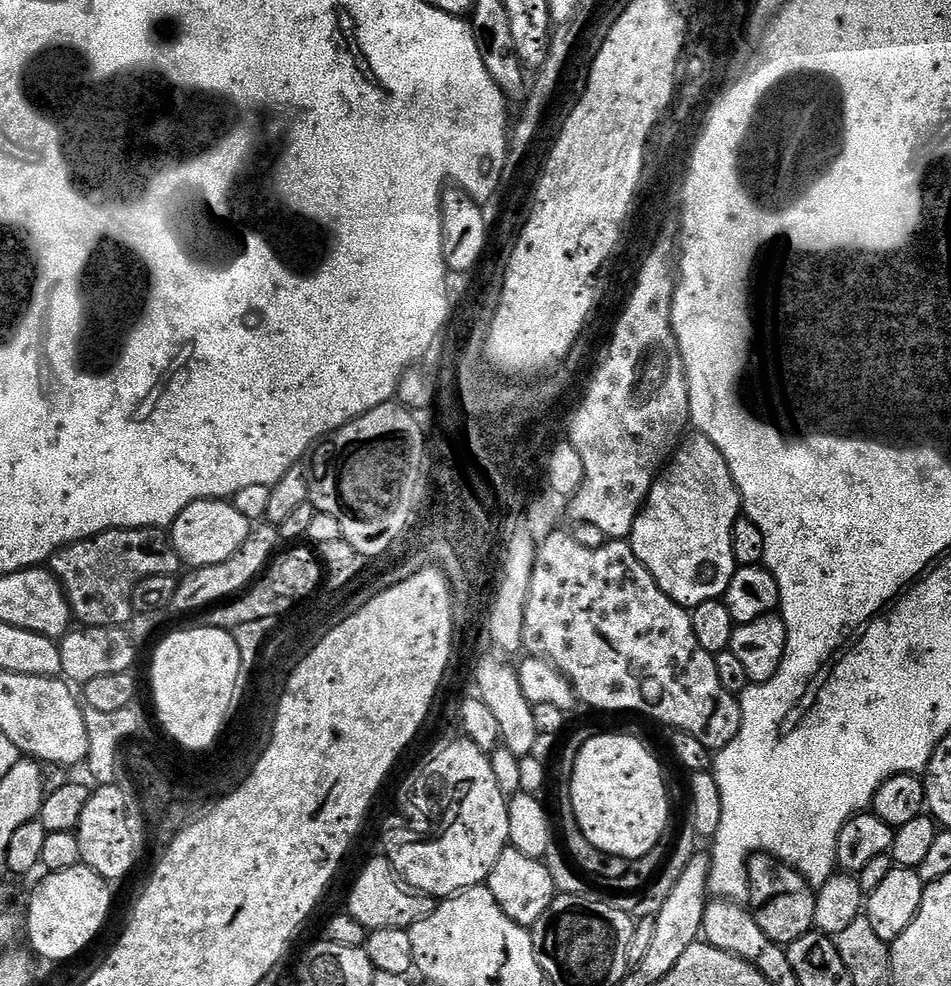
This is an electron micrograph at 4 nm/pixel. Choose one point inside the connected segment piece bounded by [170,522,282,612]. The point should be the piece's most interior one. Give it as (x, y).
(208, 586)

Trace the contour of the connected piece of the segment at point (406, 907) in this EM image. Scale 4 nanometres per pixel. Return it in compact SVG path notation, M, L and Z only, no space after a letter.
M383 855L376 856L356 876L352 884L352 893L348 896L347 915L353 916L369 930L378 928L411 928L414 922L426 918L435 910L437 897L428 896L407 887L396 875L396 869Z

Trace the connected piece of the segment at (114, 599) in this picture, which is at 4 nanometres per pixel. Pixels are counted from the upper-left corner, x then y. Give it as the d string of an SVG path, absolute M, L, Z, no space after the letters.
M111 528L80 540L77 544L59 548L50 561L50 570L64 588L73 617L80 622L119 621L116 620L119 616L132 612L132 595L138 582L155 576L176 576L181 568L182 562L178 558L178 550L174 550L171 535L162 528Z

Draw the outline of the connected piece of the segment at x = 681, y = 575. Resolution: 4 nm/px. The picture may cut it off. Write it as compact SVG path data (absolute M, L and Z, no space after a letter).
M703 434L693 435L681 443L678 451L669 459L666 467L656 478L648 492L640 513L632 527L630 543L638 562L650 570L654 582L666 595L683 608L694 609L702 602L719 600L734 578L737 562L734 558L732 531L734 522L741 519L740 491L726 466L726 458Z

